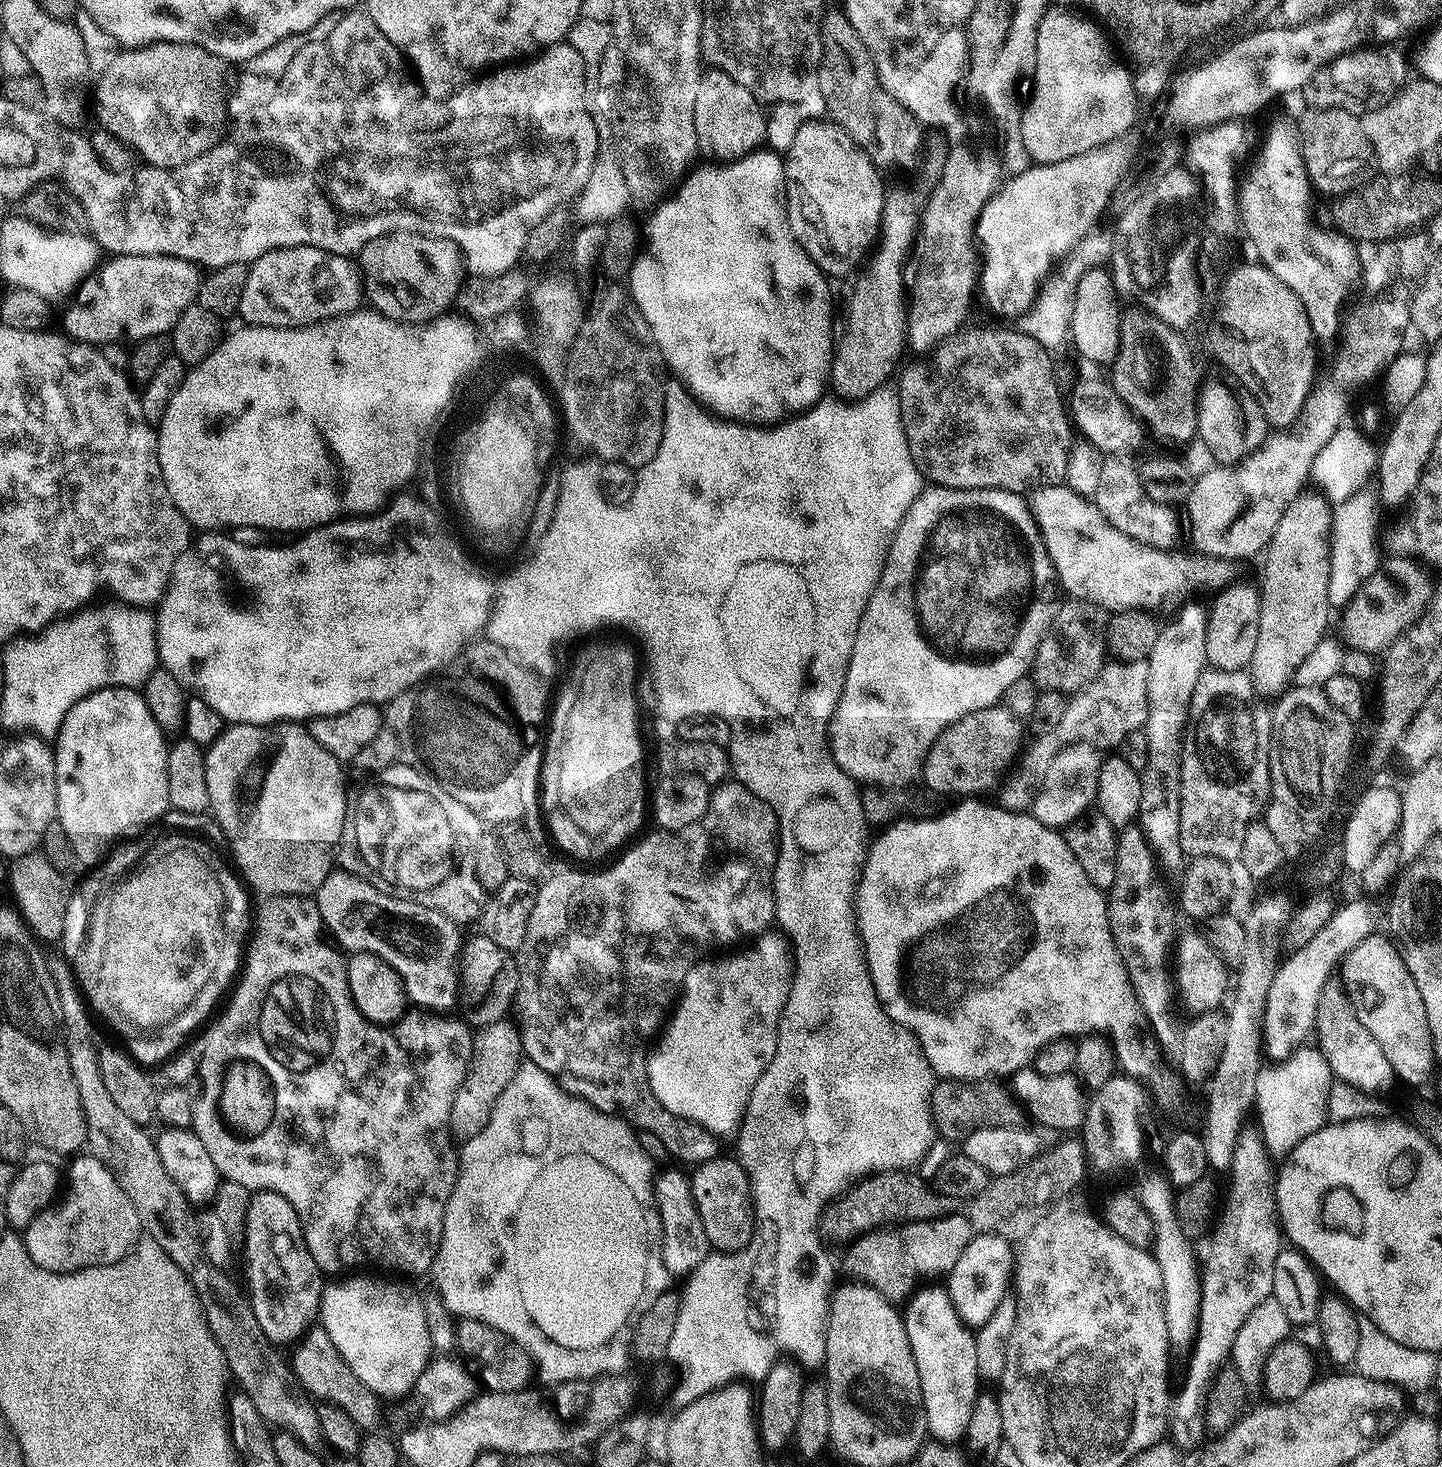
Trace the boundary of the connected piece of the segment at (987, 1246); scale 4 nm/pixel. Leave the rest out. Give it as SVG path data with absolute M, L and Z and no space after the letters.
M985 1234L976 1236L962 1250L958 1262L954 1262L952 1271L947 1273L946 1291L954 1310L960 1315L960 1321L975 1330L998 1310L998 1302L1009 1295L1010 1285L1014 1280L1014 1248L1002 1236Z

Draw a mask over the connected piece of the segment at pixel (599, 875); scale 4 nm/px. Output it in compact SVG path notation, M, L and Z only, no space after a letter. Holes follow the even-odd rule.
M737 780L723 781L719 785L718 791L720 791L720 800L716 796L709 798L708 813L704 817L701 815L699 818L693 819L692 823L687 824L680 832L653 831L653 836L648 836L641 844L634 845L617 864L612 864L609 868L602 869L601 872L564 872L561 876L552 877L549 875L536 889L534 911L530 914L530 926L526 930L526 938L522 942L519 952L514 956L516 962L514 1016L516 1012L515 1019L518 1021L520 1029L523 1055L534 1066L538 1066L540 1069L546 1070L546 1074L556 1077L561 1089L571 1089L573 1087L571 1084L584 1084L584 1089L578 1092L578 1096L585 1105L594 1106L603 1112L611 1112L621 1121L631 1124L636 1132L651 1132L663 1143L673 1161L681 1160L681 1162L676 1162L681 1165L690 1164L689 1166L704 1164L707 1160L719 1157L722 1152L720 1150L721 1141L714 1133L707 1132L702 1126L684 1120L681 1116L670 1114L670 1110L666 1110L662 1106L662 1102L658 1102L648 1081L650 1045L657 1033L661 1031L666 1017L671 1013L678 999L677 989L683 985L688 971L701 963L707 957L704 956L707 952L712 952L715 948L722 947L723 944L736 944L739 940L746 939L747 936L759 938L766 931L765 925L762 926L760 923L763 920L770 920L770 922L776 920L776 892L772 889L772 875L776 869L776 863L772 861L772 856L777 856L779 852L779 824L776 812L752 791L746 790ZM728 820L732 820L732 844L736 844L736 848L740 848L740 852L744 852L744 840L740 840L740 836L744 836L744 828L752 828L752 832L756 832L756 852L760 852L760 848L764 848L764 852L772 852L772 856L722 856L724 848L726 848L724 824L728 824Z

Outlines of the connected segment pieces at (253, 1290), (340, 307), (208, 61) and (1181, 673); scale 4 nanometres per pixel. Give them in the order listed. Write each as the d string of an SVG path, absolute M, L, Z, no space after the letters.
M255 1193L246 1214L243 1240L243 1283L246 1285L246 1299L254 1318L258 1318L258 1326L262 1326L266 1338L273 1345L291 1345L299 1341L313 1327L320 1311L322 1273L306 1246L294 1206L290 1206L282 1194Z
M314 246L279 248L252 261L238 316L253 328L301 328L357 311L360 300L362 277L349 257Z
M148 44L144 48L117 51L114 62L110 62L110 66L106 66L106 70L99 73L94 84L94 92L96 88L96 116L100 119L99 127L103 131L109 132L114 138L118 138L126 147L133 149L139 159L140 156L144 159L141 161L145 165L153 168L177 168L182 166L186 162L198 158L203 152L209 152L226 135L226 129L229 127L228 118L230 119L230 80L228 84L228 72L224 68L227 68L225 61L219 60L214 54L210 54L206 50L196 48L193 44Z
M1192 608L1189 612L1181 611L1173 615L1169 624L1160 629L1158 639L1154 642L1154 650L1146 658L1148 673L1146 674L1146 694L1148 695L1148 717L1143 726L1145 745L1148 748L1148 761L1140 773L1142 782L1142 802L1138 827L1144 832L1152 853L1157 858L1159 867L1183 869L1186 857L1180 845L1178 834L1178 814L1180 813L1180 746L1184 737L1184 726L1187 723L1188 703L1194 686L1200 675L1206 670L1206 626L1208 625L1208 608Z

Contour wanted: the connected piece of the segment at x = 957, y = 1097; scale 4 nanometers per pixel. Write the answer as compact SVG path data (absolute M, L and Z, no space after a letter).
M941 1079L932 1090L932 1125L941 1141L963 1142L974 1130L1007 1128L1021 1123L1022 1108L1013 1093L1004 1088L999 1079L990 1080L945 1080Z

